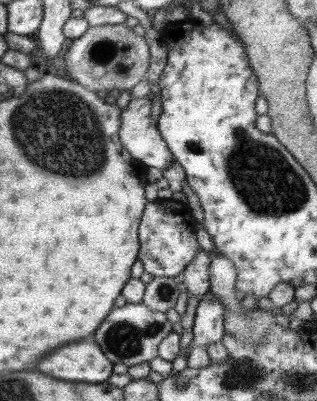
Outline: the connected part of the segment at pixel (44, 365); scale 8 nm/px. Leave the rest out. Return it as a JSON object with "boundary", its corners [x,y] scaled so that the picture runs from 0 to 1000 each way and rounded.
{"boundary":[[[240,853],[177,868],[126,893],[120,923],[183,948],[303,958],[338,950],[356,933],[356,903],[328,888],[297,853]]]}

